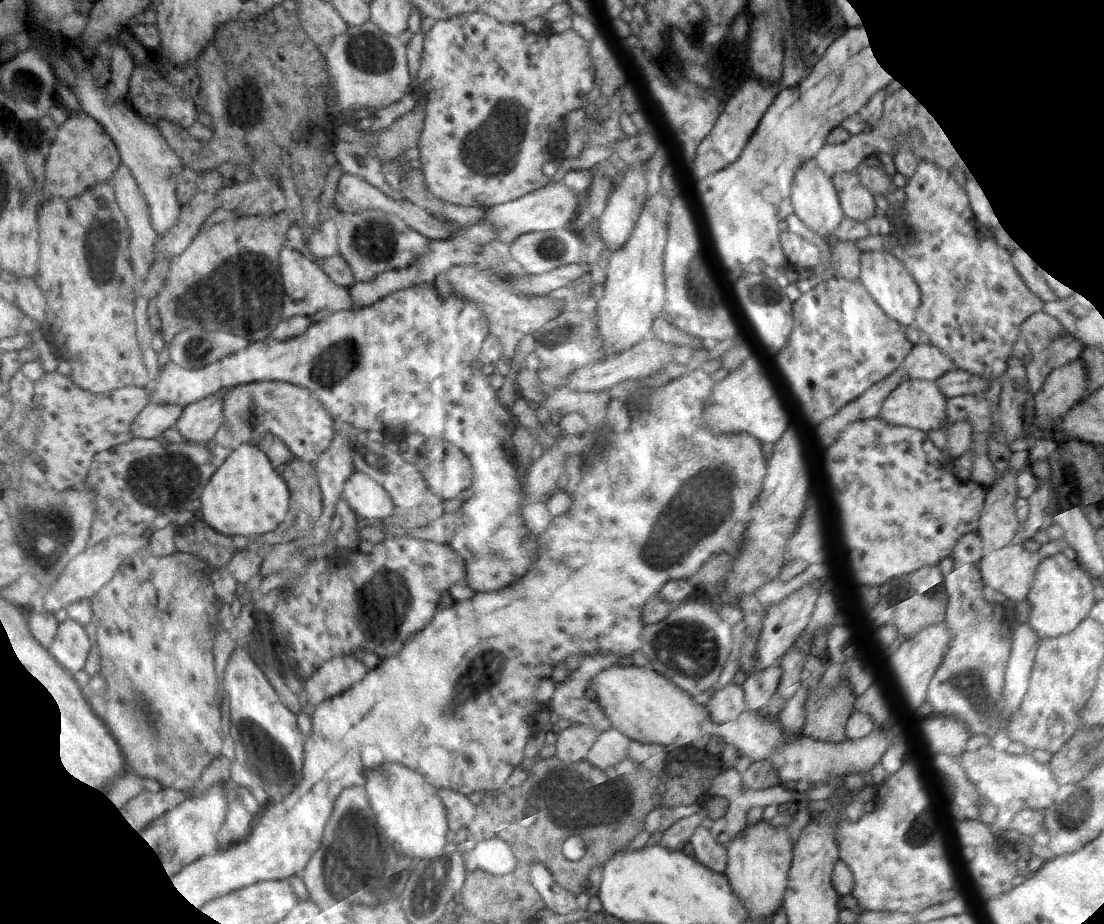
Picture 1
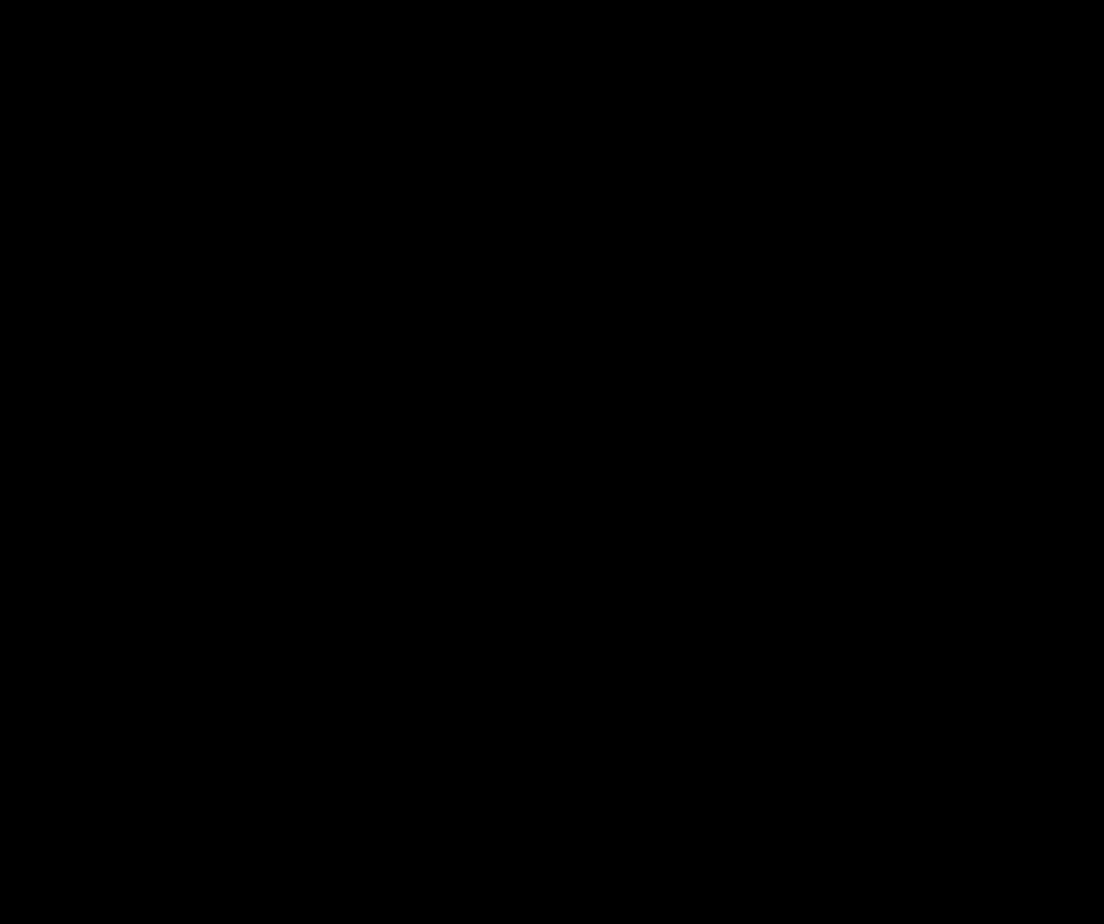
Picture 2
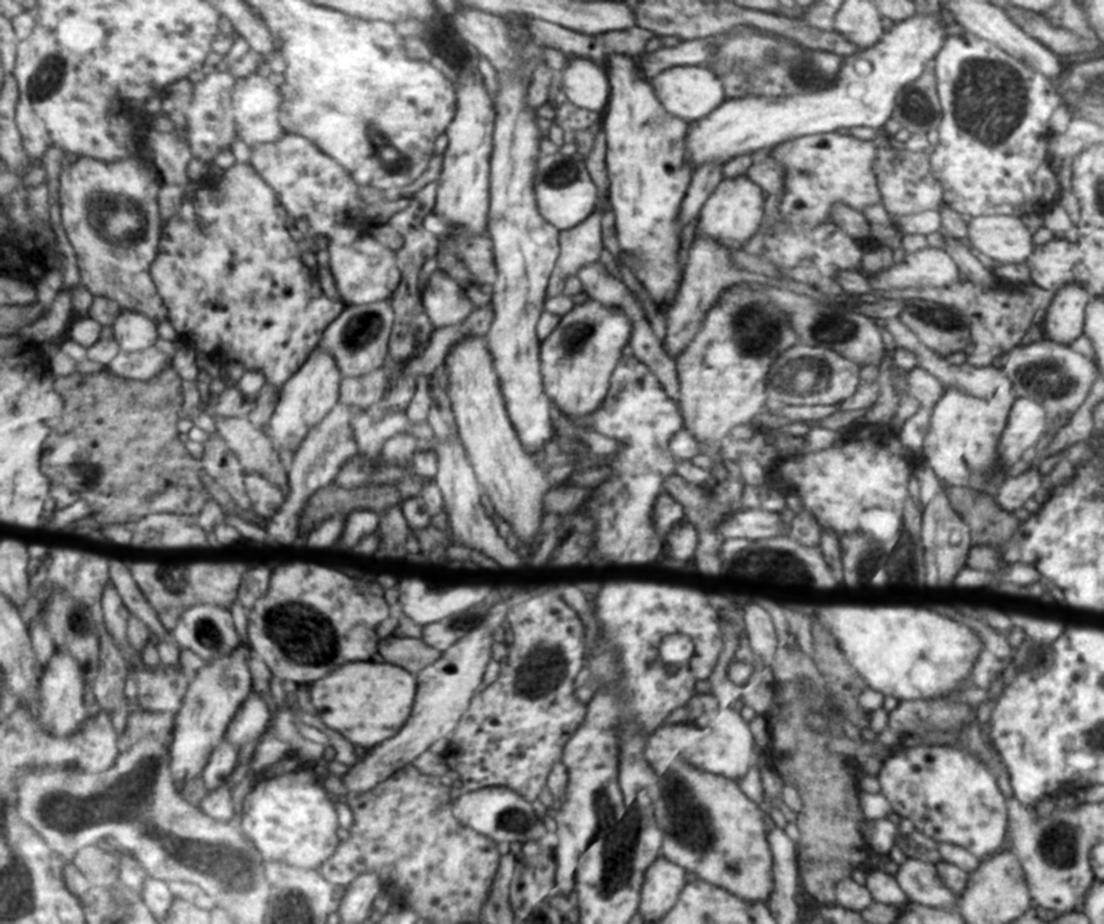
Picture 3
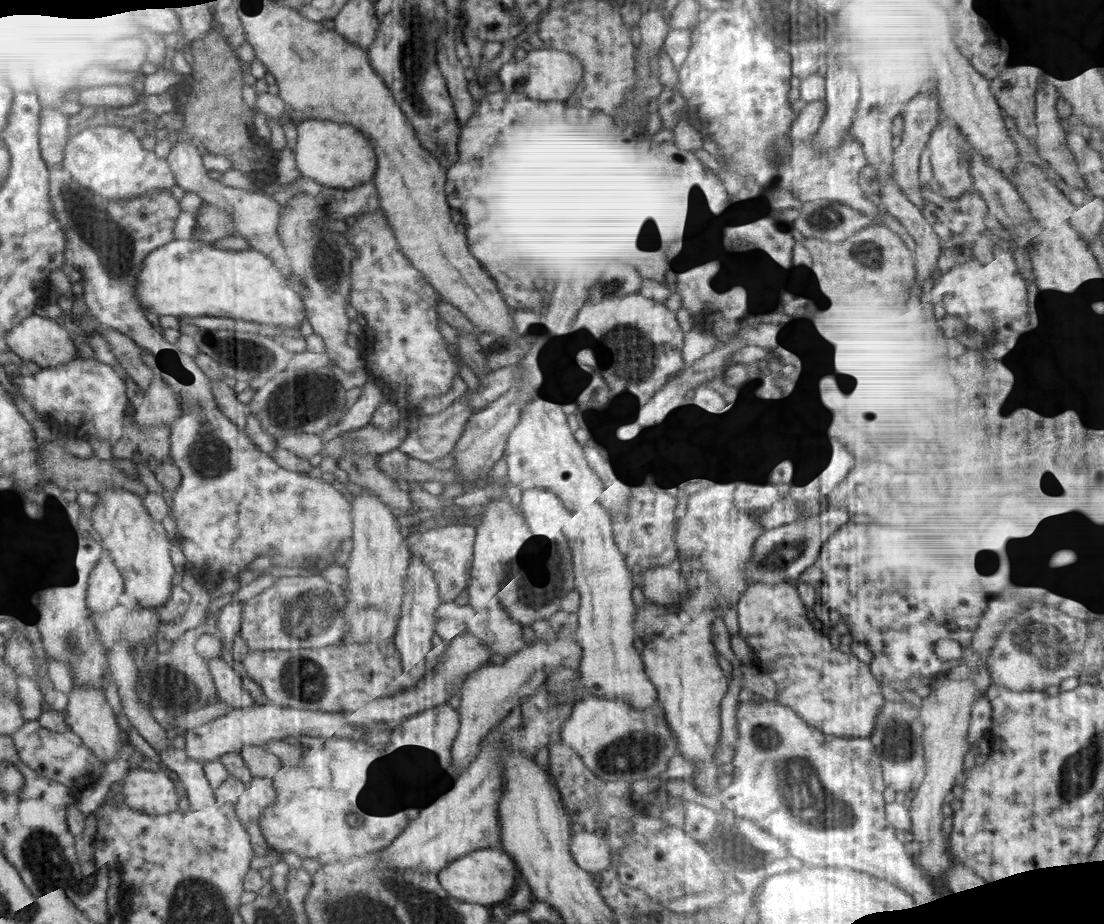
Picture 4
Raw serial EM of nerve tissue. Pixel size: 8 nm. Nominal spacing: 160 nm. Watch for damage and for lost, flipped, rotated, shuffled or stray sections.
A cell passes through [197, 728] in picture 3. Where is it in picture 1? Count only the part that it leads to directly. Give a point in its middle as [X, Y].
[403, 365]

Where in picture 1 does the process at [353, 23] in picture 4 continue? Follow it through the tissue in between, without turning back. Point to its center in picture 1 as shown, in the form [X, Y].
[238, 917]

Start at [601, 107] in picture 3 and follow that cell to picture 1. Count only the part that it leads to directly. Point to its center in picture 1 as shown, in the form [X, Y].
[814, 202]

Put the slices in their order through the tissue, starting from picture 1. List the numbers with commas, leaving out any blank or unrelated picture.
1, 3, 4

